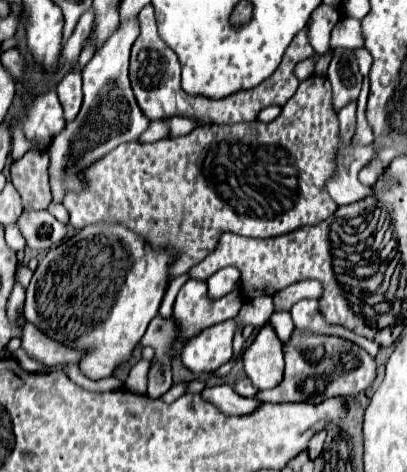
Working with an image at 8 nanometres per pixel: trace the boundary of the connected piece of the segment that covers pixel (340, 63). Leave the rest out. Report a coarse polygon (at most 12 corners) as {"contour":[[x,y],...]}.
{"contour":[[334,48],[328,80],[334,108],[358,98],[362,74],[352,50]]}

